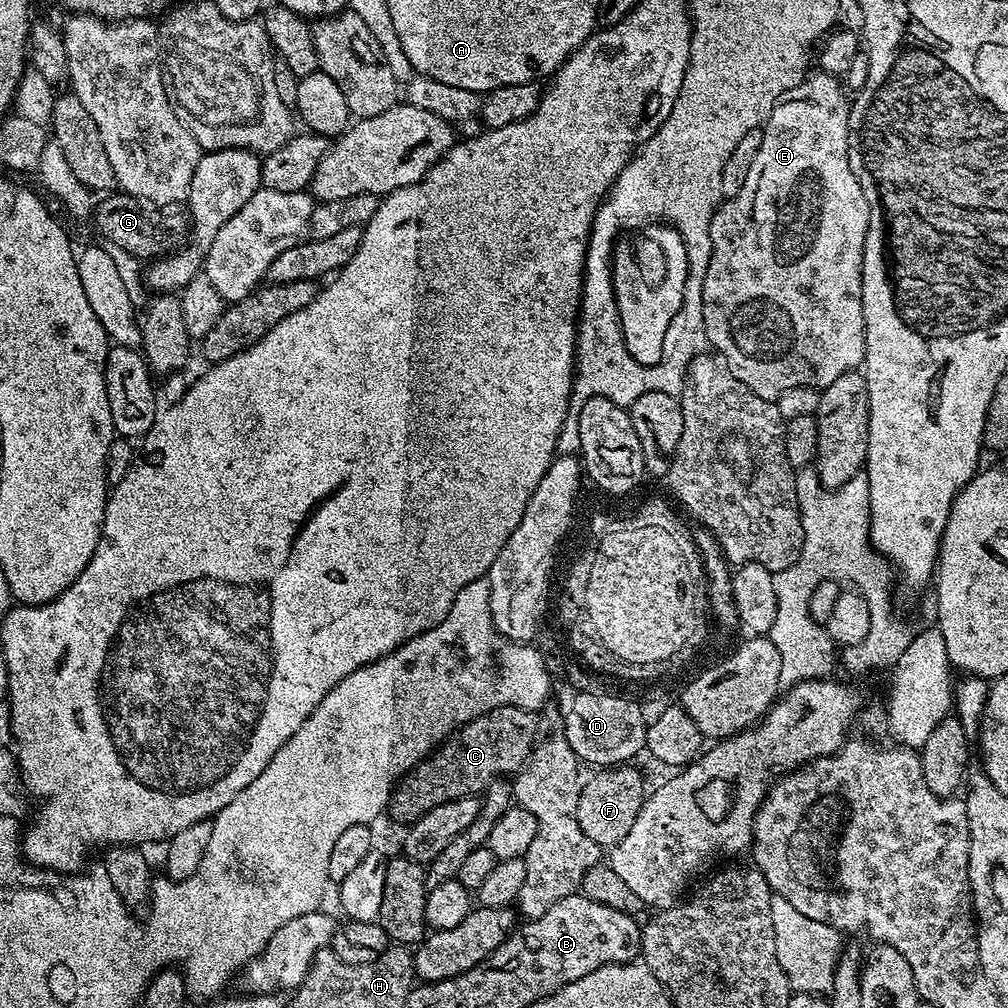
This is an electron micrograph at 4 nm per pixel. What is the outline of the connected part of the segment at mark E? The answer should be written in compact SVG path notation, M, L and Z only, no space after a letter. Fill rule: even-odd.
M819 70L805 75L804 81L782 94L768 116L762 128L762 146L758 146L758 154L750 165L750 174L746 174L746 182L742 182L742 190L738 194L727 197L717 208L710 222L710 262L706 266L706 274L702 282L702 322L708 335L709 345L728 363L730 374L742 382L758 398L777 400L786 390L794 390L794 386L819 388L823 390L830 382L842 378L842 374L857 371L864 363L864 315L862 314L862 258L866 230L870 222L870 206L866 202L866 194L862 194L862 186L858 186L858 178L854 178L854 170L850 170L848 157L848 110L850 96L845 85L835 76Z

